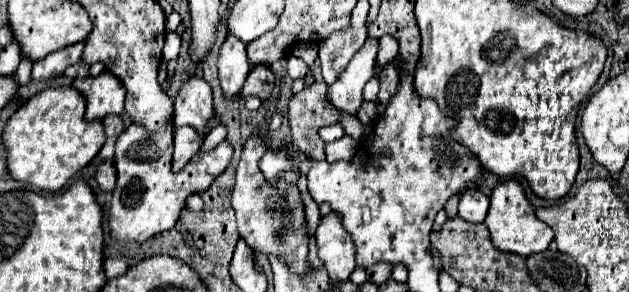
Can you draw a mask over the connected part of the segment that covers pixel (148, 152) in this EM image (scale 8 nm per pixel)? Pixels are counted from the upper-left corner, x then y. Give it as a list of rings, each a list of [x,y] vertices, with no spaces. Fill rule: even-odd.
[[[131,124],[117,140],[115,168],[117,186],[111,198],[111,236],[121,242],[145,242],[159,232],[171,230],[179,220],[187,196],[203,192],[209,184],[225,172],[231,162],[233,146],[223,140],[211,152],[197,152],[189,164],[179,172],[171,170],[173,154],[173,128],[161,128],[161,132],[145,132],[141,124]]]

